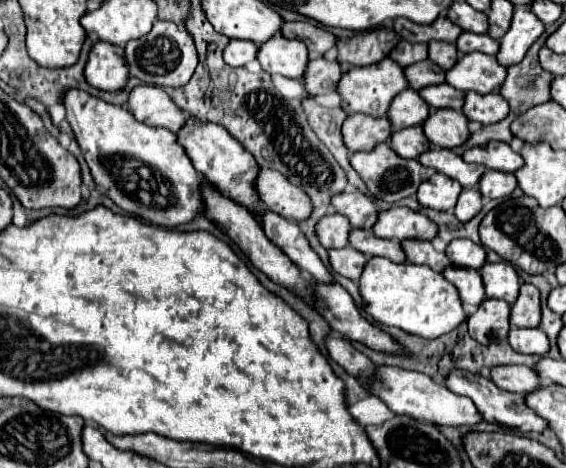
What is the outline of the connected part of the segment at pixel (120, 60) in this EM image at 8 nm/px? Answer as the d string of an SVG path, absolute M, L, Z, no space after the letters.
M97 41L91 47L85 67L85 79L99 91L121 91L129 79L129 65L123 47Z

